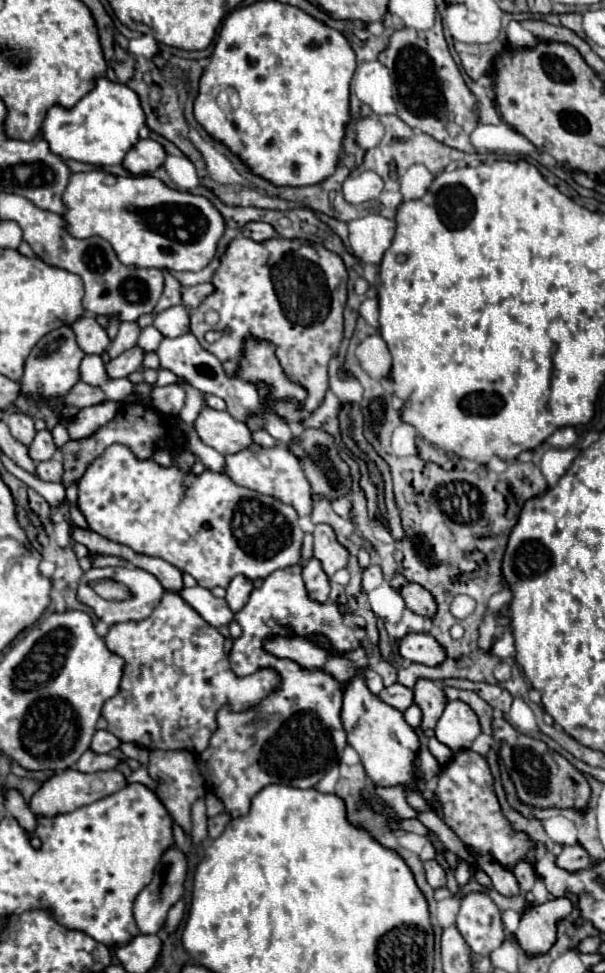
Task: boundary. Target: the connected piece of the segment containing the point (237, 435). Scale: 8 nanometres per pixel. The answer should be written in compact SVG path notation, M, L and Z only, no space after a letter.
M209 406L201 408L193 426L203 444L215 448L223 456L239 452L253 442L251 430L243 422L237 422L227 412L219 412Z

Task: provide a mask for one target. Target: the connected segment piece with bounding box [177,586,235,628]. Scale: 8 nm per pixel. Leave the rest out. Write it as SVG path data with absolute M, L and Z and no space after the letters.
M195 586L195 588L181 588L177 592L193 610L197 610L197 614L211 624L213 628L221 628L221 626L229 626L231 622L235 622L235 614L229 610L225 598L215 598L207 588Z

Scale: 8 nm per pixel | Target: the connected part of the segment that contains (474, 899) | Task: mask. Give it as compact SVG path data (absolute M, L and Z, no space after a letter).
M469 892L461 898L455 924L467 946L479 956L491 954L505 938L499 908L485 892Z

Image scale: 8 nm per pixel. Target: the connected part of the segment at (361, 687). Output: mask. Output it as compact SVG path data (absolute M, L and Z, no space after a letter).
M361 674L353 676L343 686L343 728L347 732L347 742L357 750L367 776L377 786L415 786L415 766L413 760L419 750L419 740L413 728L403 720L403 714L393 706L387 706L379 696L375 696Z

